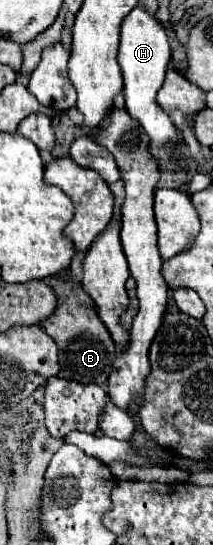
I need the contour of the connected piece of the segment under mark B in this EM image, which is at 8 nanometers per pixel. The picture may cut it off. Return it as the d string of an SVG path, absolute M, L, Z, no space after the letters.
M62 276L50 278L50 288L56 294L56 310L52 316L40 322L44 332L56 342L60 350L60 376L80 384L98 384L104 386L112 364L116 358L116 344L110 338L106 326L98 318L90 296L74 280L64 280Z

